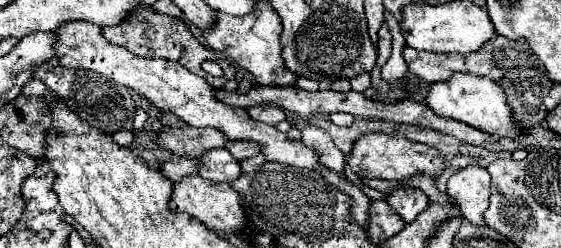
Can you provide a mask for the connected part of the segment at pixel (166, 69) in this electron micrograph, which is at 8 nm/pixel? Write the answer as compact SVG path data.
M81 20L67 22L67 24L61 24L53 34L55 34L55 56L59 58L59 64L63 68L71 66L71 68L99 72L101 76L113 80L115 84L135 90L141 98L145 98L159 112L173 114L189 126L195 126L195 128L211 126L211 128L221 130L227 140L255 142L255 144L259 144L261 154L265 154L265 158L269 162L281 162L281 164L289 164L295 168L309 168L309 170L321 172L323 178L329 180L329 184L333 184L335 188L339 188L339 192L343 192L351 198L353 222L359 224L363 230L369 228L371 198L365 196L363 190L355 182L351 182L345 174L339 174L339 172L323 166L319 162L319 156L311 148L301 144L301 140L289 138L285 132L279 132L275 126L267 126L263 122L251 120L251 116L247 114L245 108L235 108L235 106L229 106L229 104L223 104L221 100L217 100L213 86L209 86L205 82L205 78L183 68L179 62L171 62L171 60L163 60L163 58L159 58L159 60L139 58L139 56L131 54L127 48L107 42L101 28L91 22L81 22Z

